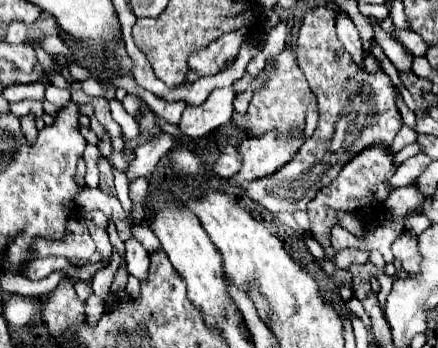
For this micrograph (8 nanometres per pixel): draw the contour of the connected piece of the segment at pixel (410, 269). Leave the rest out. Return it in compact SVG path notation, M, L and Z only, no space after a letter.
M403 230L399 238L391 244L395 260L407 270L409 276L417 276L421 272L421 254L419 254L419 240L413 230Z

